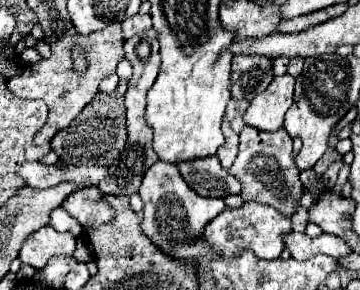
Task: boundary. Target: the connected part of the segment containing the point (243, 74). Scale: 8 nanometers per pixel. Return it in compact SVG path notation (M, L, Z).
M233 56L231 64L231 96L253 100L273 80L273 62L261 56Z

